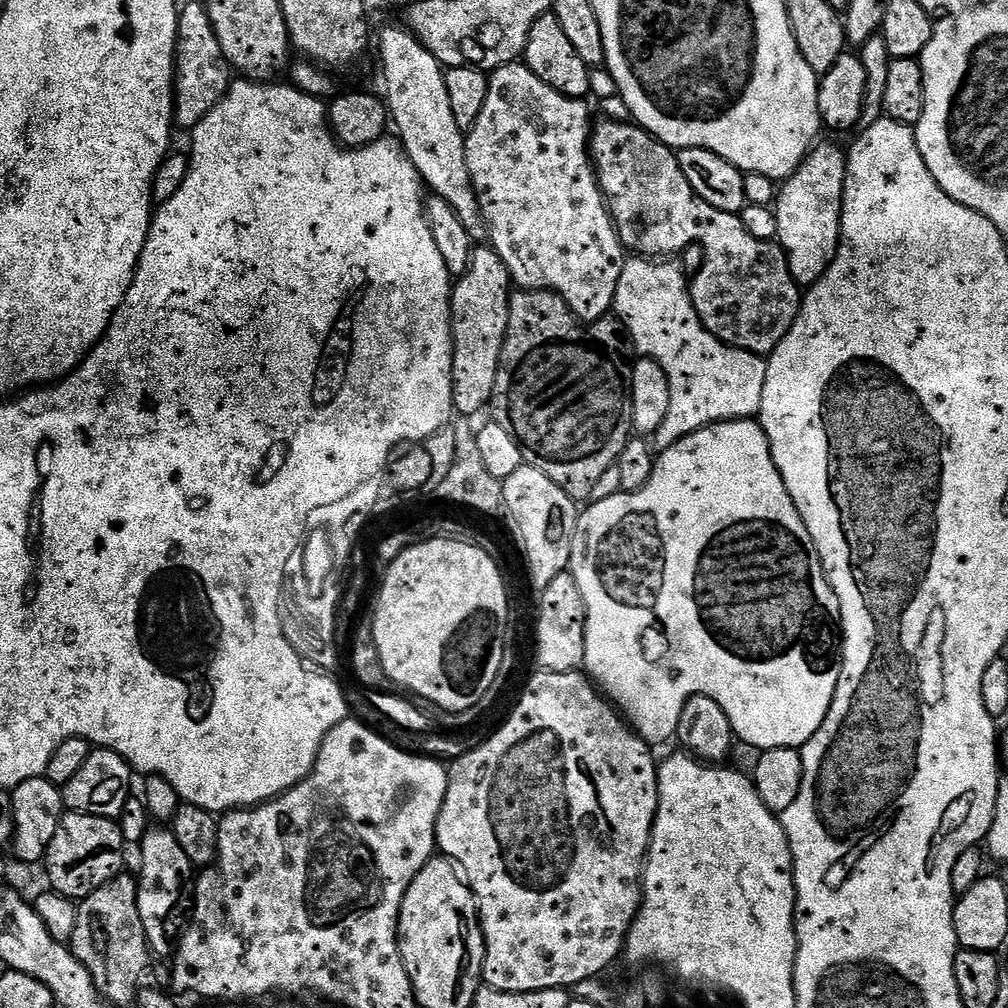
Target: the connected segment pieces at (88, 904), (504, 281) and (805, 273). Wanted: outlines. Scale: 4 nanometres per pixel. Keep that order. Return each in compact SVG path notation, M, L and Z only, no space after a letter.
M128 874L116 876L98 886L94 894L79 901L76 913L78 922L70 949L90 972L93 980L100 980L100 984L104 984L104 1000L116 996L116 992L128 992L135 997L137 986L145 983L144 975L154 963L146 934L142 930L142 918L138 918L136 880L128 877Z
M480 246L472 253L472 262L452 290L452 406L464 416L476 416L492 402L494 382L498 378L498 362L508 329L510 277L508 267L491 246Z
M817 143L794 174L779 185L774 201L778 222L776 240L788 256L790 274L801 286L811 286L826 274L840 245L840 219L848 173L845 149Z

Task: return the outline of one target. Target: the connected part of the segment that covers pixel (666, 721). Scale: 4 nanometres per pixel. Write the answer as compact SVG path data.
M752 418L746 420L722 420L718 424L710 424L707 428L700 428L697 432L690 433L686 438L682 438L677 444L670 446L665 452L661 452L656 456L656 465L650 474L650 482L646 486L642 486L636 492L622 492L619 490L613 492L613 496L602 497L603 495L601 495L599 499L589 503L587 507L585 507L589 507L585 512L583 509L583 511L579 513L576 521L574 542L572 543L570 571L573 578L578 582L578 590L582 590L584 609L588 615L588 621L584 627L586 630L586 654L584 655L583 662L583 667L586 669L587 675L599 685L603 695L623 713L632 731L637 732L649 746L664 744L668 739L671 741L673 737L675 737L678 718L682 714L682 710L686 706L688 699L691 696L705 696L706 698L714 698L714 702L718 702L718 706L722 706L722 710L730 722L733 733L735 733L739 739L741 736L750 747L756 748L755 750L767 750L770 748L803 749L805 742L818 730L818 726L822 726L822 722L830 710L832 699L838 686L840 665L842 663L840 603L834 594L834 590L828 584L828 576L824 573L820 555L814 546L814 538L810 538L810 530L806 530L806 522L802 522L802 514L798 514L798 506L794 506L794 498L790 498L790 490L786 490L786 482L782 482L782 474L774 466L774 458L770 450L770 441L766 438L764 429Z

